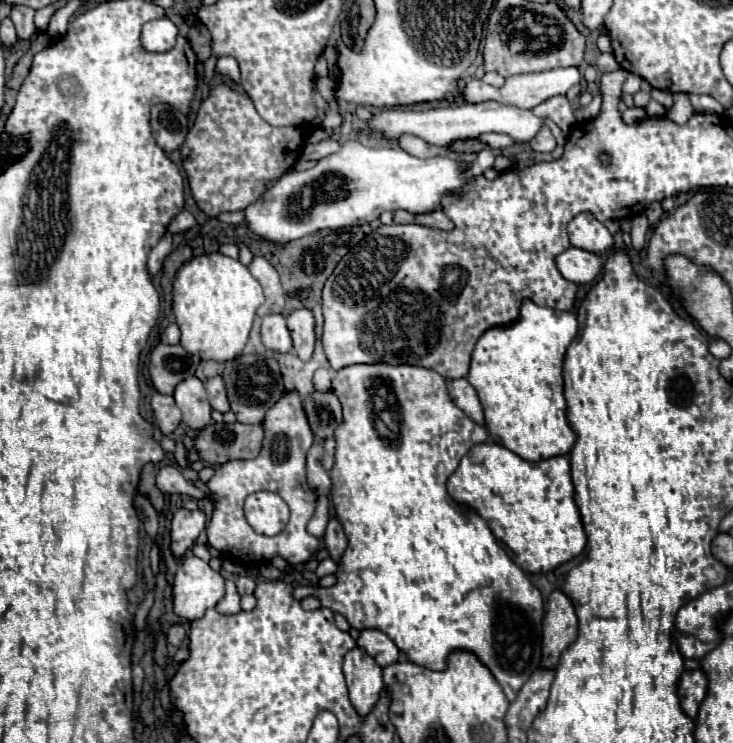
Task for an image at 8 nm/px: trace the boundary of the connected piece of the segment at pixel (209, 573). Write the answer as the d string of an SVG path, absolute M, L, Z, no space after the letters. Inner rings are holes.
M186 555L174 577L174 611L182 619L202 619L206 609L216 607L224 597L224 577L208 563Z

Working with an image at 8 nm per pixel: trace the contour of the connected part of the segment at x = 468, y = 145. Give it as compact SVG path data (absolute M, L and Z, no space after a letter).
M478 137L458 139L458 141L452 141L452 143L448 145L448 149L454 151L454 153L480 153L484 147L488 147L488 143L480 141Z

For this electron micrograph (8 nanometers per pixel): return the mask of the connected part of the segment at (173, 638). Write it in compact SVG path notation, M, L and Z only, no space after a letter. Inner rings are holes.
M172 625L166 633L166 639L172 643L172 645L182 645L182 641L186 639L186 629L182 625Z

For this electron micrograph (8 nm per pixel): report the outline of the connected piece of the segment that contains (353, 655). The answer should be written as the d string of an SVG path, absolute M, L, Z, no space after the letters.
M356 645L344 655L344 677L352 705L358 709L358 713L370 713L384 687L382 667Z

